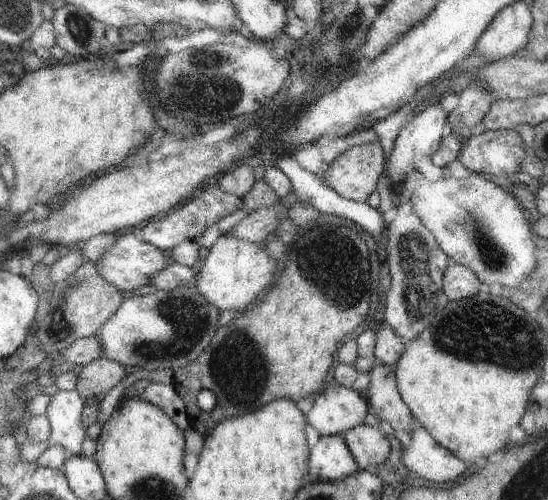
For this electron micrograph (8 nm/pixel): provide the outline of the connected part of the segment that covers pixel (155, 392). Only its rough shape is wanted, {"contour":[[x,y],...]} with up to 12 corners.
{"contour":[[150,383],[137,400],[159,408],[179,430],[190,427],[172,384]]}

